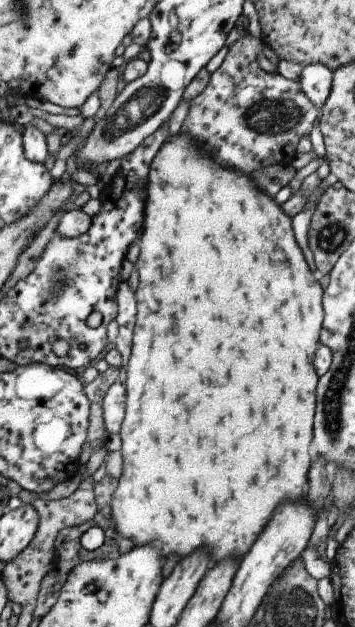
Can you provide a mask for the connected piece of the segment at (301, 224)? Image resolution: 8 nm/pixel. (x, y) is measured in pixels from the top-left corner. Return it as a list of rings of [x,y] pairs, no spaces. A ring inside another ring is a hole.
[[[328,173],[326,178],[322,180],[320,185],[318,185],[315,190],[312,190],[311,193],[307,196],[303,209],[295,216],[291,218],[291,229],[293,230],[293,238],[297,242],[301,253],[303,254],[303,259],[307,263],[307,267],[313,273],[313,277],[316,280],[319,280],[323,274],[317,272],[317,268],[313,264],[313,258],[311,258],[311,250],[308,247],[308,228],[310,223],[310,217],[312,216],[316,203],[321,195],[321,192],[324,191],[329,185],[334,184],[337,180],[336,176]],[[323,189],[323,191],[321,191]]]

